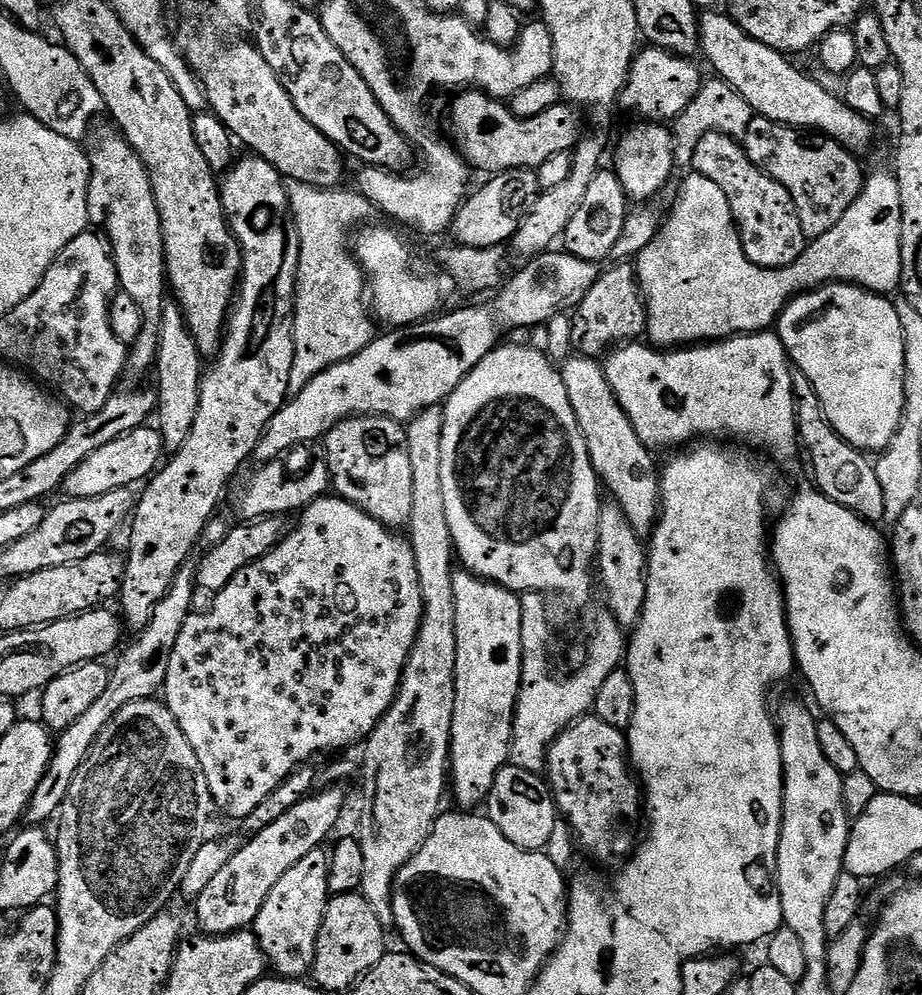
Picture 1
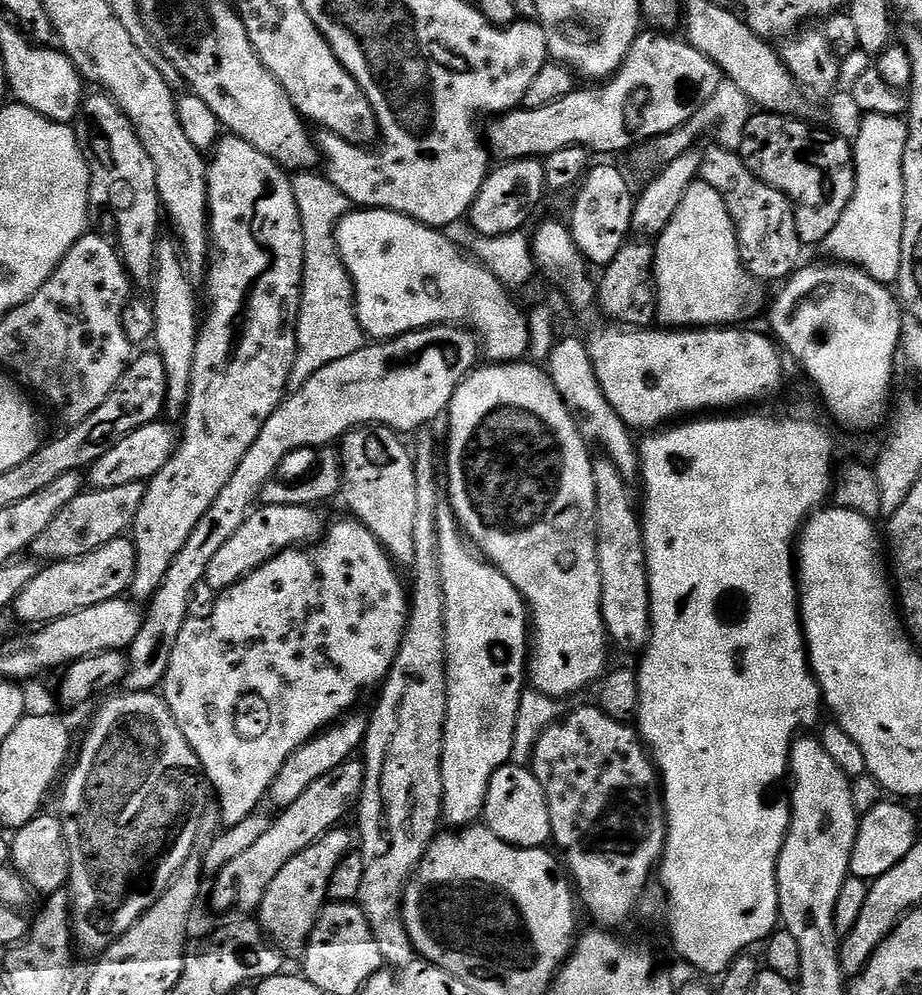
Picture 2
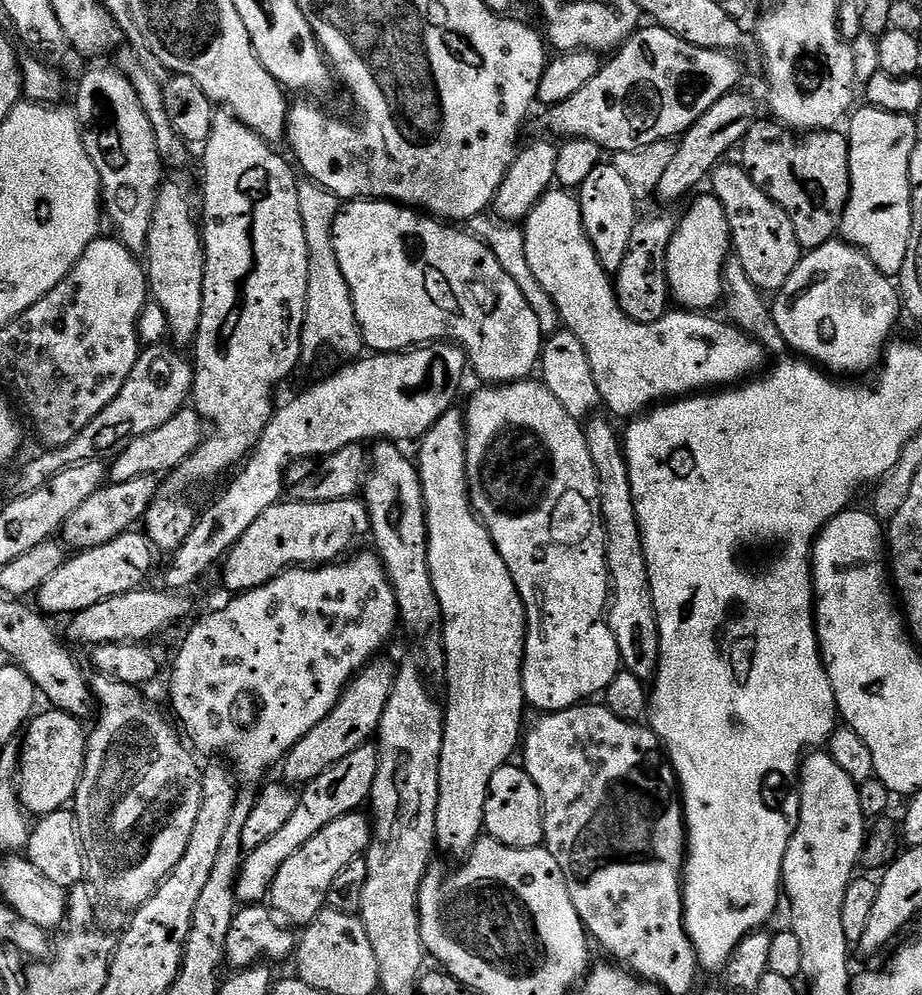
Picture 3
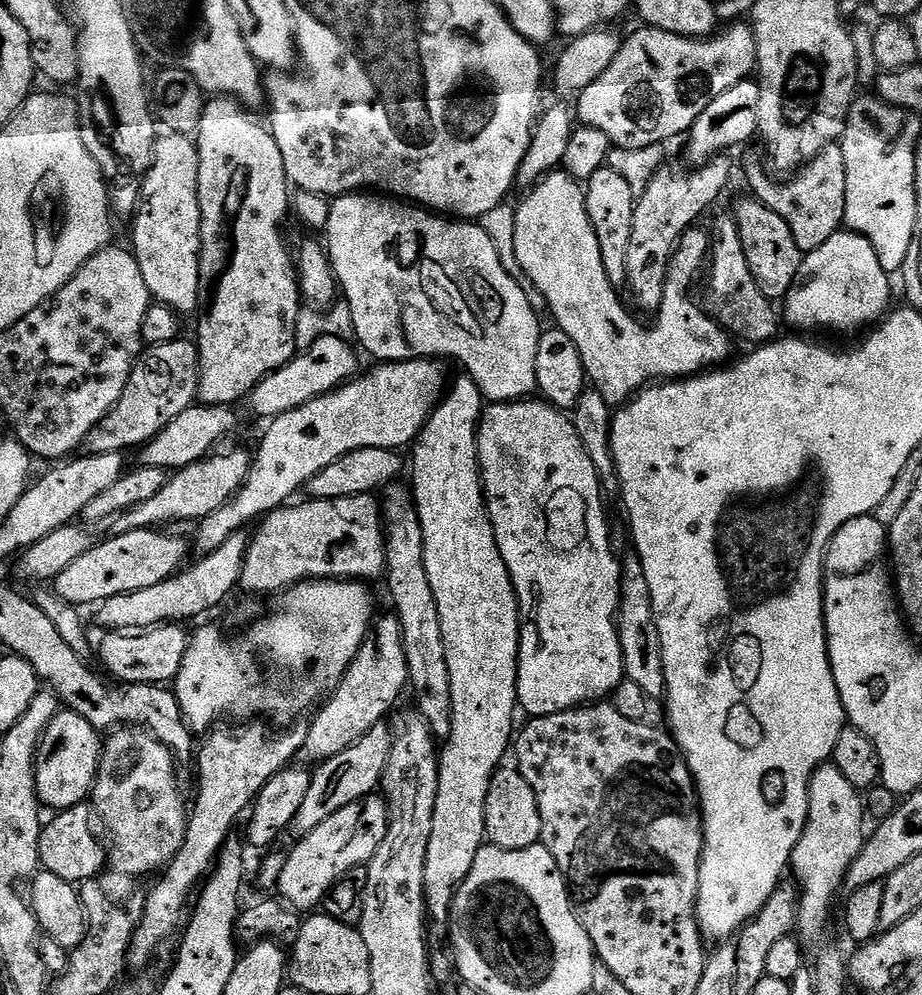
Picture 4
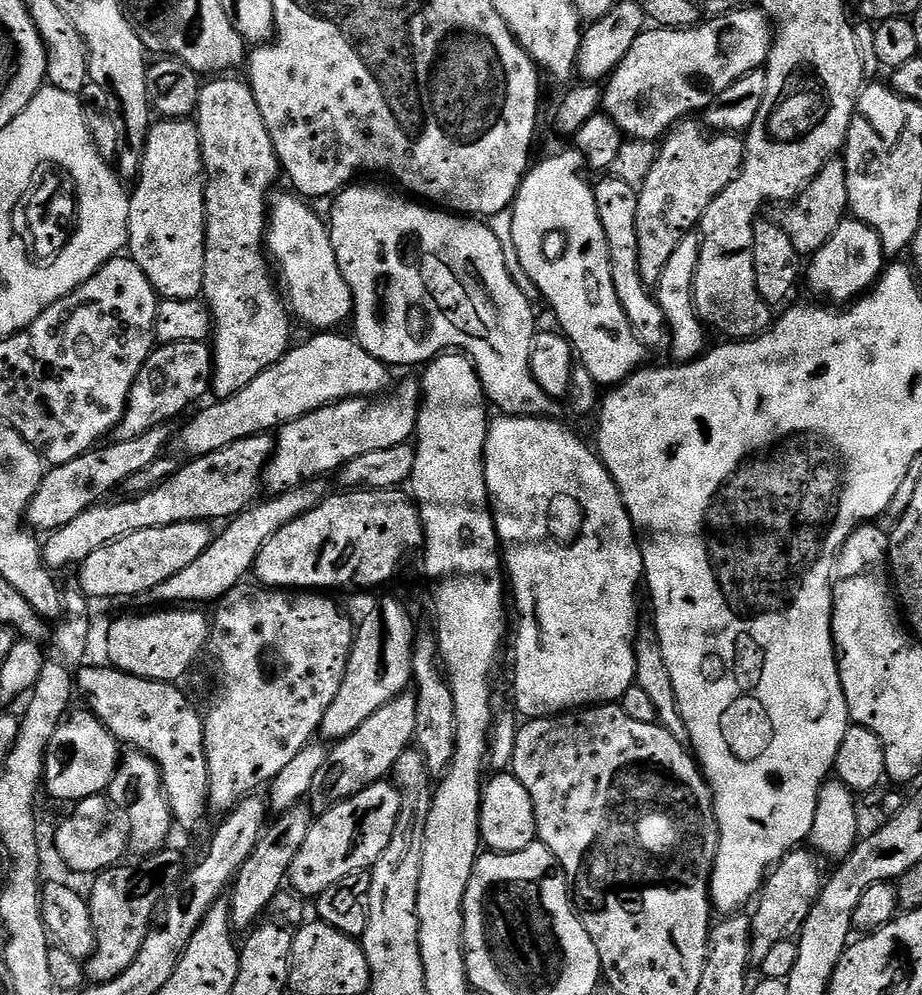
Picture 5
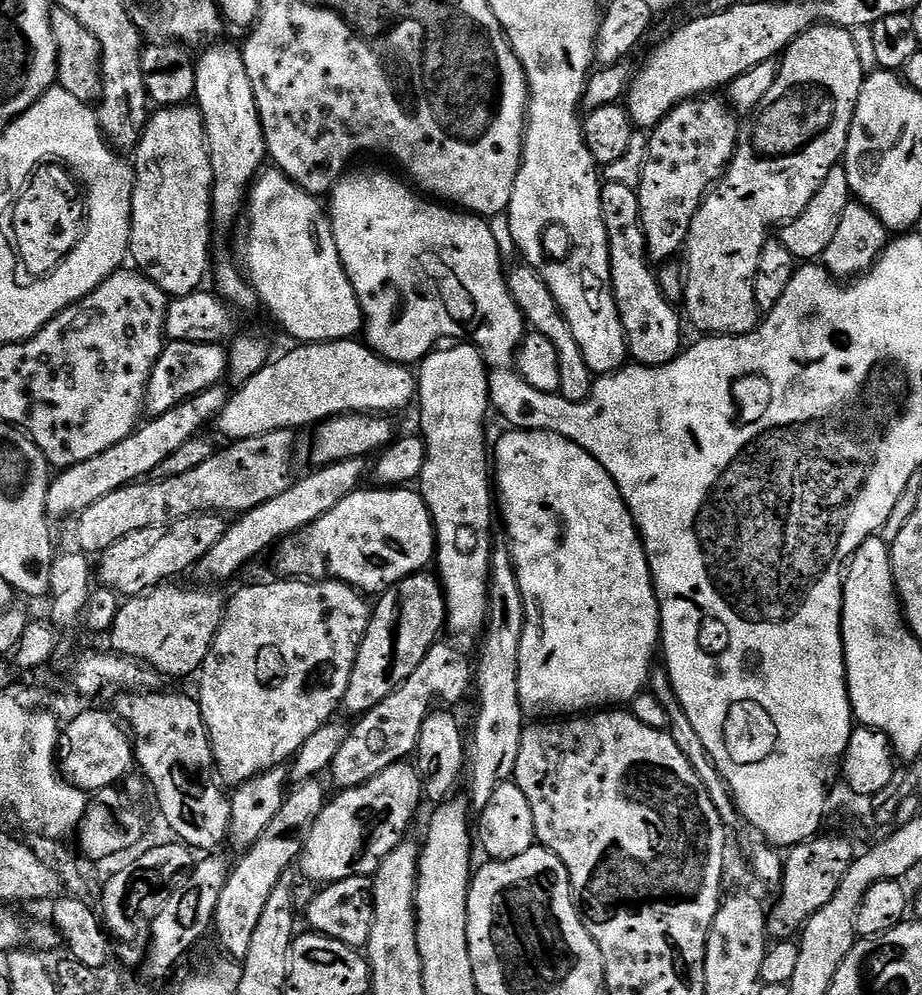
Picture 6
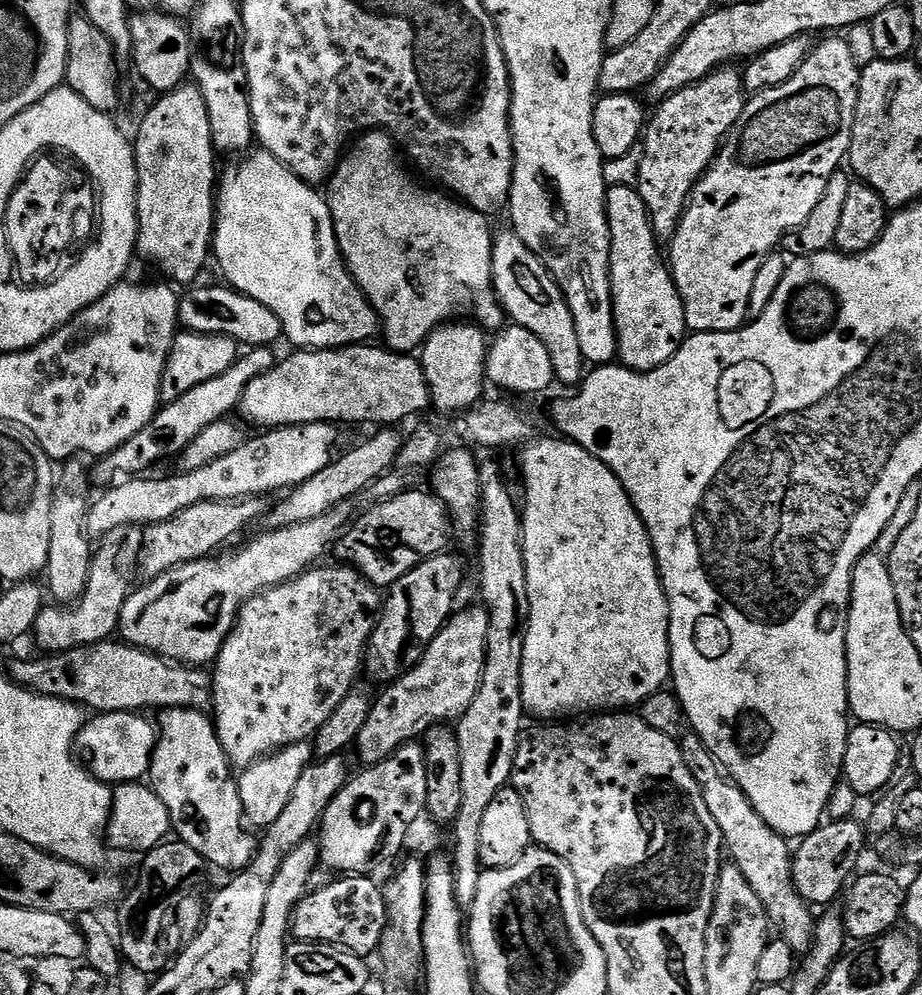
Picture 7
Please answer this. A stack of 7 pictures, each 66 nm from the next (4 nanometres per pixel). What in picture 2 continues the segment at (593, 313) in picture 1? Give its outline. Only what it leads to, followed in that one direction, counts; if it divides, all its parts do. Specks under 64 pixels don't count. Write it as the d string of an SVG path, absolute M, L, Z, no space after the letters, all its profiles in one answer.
M629 242L604 269L604 277L598 280L596 298L609 321L620 326L652 326L656 318L656 289L652 264L656 261L653 245L648 242Z

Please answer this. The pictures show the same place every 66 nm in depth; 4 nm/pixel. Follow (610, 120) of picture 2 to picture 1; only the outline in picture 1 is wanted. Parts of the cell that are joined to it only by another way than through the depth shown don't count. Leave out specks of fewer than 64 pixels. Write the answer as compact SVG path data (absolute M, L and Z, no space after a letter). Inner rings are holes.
M648 46L645 49L645 52L643 49L636 53L636 59L633 60L628 75L628 85L620 94L619 107L633 108L640 115L637 117L648 122L675 121L698 94L702 85L700 72L692 65L691 59L675 56L673 52L655 46ZM464 90L452 104L452 132L456 135L455 143L458 151L473 169L481 168L484 174L495 174L506 170L518 170L519 168L538 169L542 162L547 162L549 158L554 158L554 154L572 152L582 139L580 132L580 120L577 109L561 102L550 106L550 110L545 110L538 114L538 118L518 118L512 112L511 107L503 99L490 96L486 92L479 90Z

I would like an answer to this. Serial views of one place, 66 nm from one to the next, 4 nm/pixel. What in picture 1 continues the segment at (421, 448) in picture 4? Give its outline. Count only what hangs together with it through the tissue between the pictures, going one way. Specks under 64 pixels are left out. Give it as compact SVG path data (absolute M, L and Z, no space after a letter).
M456 570L452 573L454 586L454 626L458 634L458 658L456 659L456 681L454 682L454 722L450 734L450 792L456 795L456 800L461 809L476 810L487 801L490 790L494 786L494 778L509 763L512 754L512 731L514 730L514 714L520 693L520 679L522 678L522 606L521 597L517 593L504 588L500 584L493 584L490 580L482 580L479 576L472 575L467 570Z

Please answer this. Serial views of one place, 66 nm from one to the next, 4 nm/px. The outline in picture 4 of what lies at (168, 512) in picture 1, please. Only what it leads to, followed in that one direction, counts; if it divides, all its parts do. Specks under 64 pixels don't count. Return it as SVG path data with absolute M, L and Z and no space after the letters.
M213 95L205 103L202 110L202 122L194 134L196 148L200 152L198 158L198 202L200 203L200 286L206 297L206 307L199 313L200 329L194 335L194 343L200 349L200 390L199 399L204 404L225 404L227 406L239 405L245 398L252 395L252 391L260 385L271 372L278 371L286 366L297 355L296 327L300 324L300 278L298 275L298 264L294 259L294 252L288 249L284 241L284 223L290 220L290 200L288 204L288 192L290 185L286 166L282 162L282 150L278 150L278 142L274 142L271 131L264 128L255 120L255 115L250 114L239 100L231 96Z

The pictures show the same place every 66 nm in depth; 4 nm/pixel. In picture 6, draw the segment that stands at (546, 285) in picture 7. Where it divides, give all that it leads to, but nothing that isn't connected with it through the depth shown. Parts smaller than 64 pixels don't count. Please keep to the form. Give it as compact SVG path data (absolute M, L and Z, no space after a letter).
M527 266L519 267L507 273L508 288L521 314L524 315L527 327L550 338L550 342L554 342L554 348L558 350L558 386L560 387L558 394L577 404L579 400L586 399L590 394L594 373L590 370L590 366L586 366L586 358L582 358L582 350L578 350L578 342L574 342L574 334L570 334L570 326L564 321L558 302L554 294L550 294L539 271Z

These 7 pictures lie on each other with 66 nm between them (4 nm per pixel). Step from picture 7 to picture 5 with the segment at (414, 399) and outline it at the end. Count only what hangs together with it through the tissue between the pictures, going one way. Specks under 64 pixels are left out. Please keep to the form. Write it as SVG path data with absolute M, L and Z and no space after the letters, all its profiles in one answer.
M336 330L317 331L305 344L297 343L289 348L288 353L278 363L270 366L262 374L258 374L258 378L254 378L250 386L238 390L238 394L217 399L215 401L217 404L202 409L197 416L189 415L183 421L184 429L180 432L180 448L185 452L185 457L205 456L214 450L222 450L242 438L271 433L327 404L352 400L356 396L376 398L387 393L394 384L394 379L392 380L391 374L388 373L391 372L389 365L374 358L374 354L370 354L351 335L339 336L340 334Z

